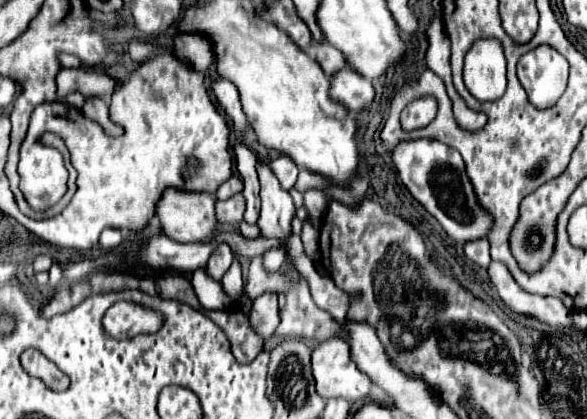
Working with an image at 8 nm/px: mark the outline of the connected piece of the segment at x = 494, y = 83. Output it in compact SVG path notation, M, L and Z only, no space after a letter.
M479 40L473 44L465 58L463 80L467 90L477 100L497 100L503 96L505 78L505 56L499 40Z

